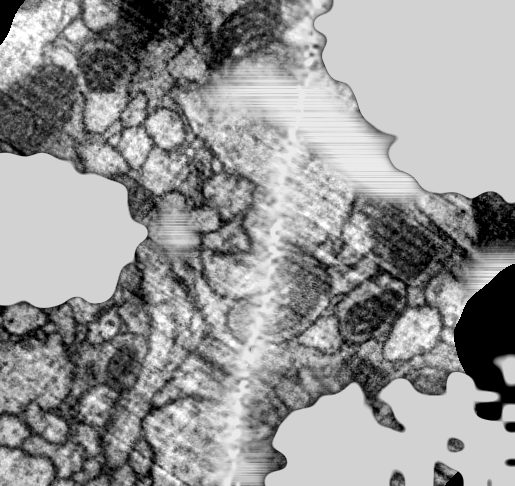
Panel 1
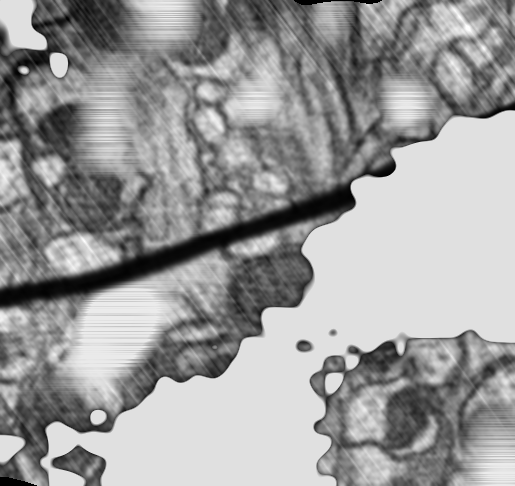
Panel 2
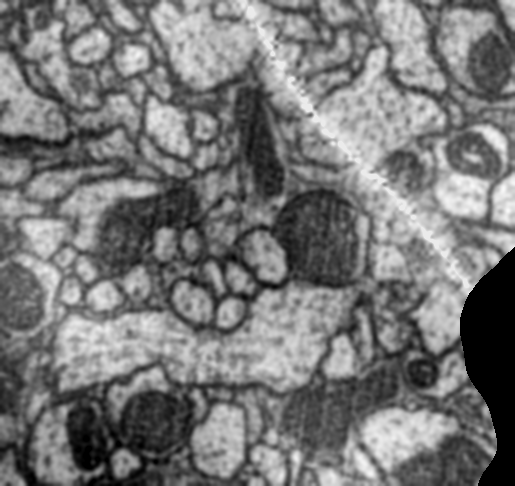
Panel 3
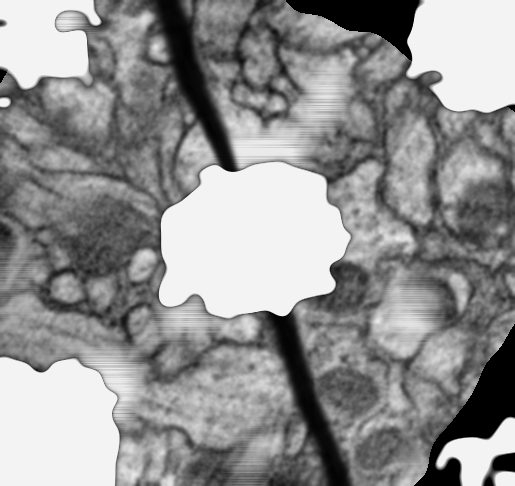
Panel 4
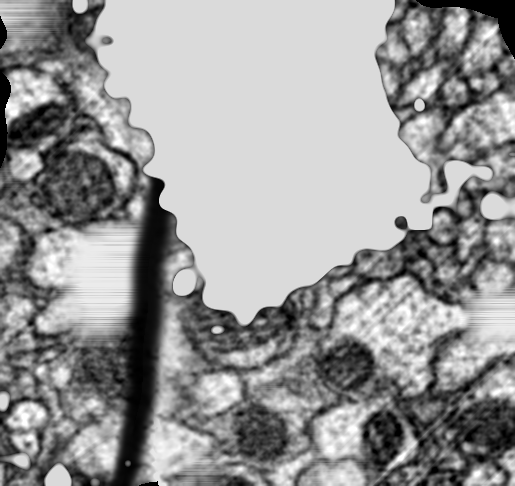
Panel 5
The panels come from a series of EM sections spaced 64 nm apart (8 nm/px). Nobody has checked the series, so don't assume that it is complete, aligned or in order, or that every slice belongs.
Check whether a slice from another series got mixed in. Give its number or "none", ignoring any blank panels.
none

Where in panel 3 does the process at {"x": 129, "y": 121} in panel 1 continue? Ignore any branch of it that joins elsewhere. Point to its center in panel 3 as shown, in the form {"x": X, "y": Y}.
{"x": 73, "y": 290}

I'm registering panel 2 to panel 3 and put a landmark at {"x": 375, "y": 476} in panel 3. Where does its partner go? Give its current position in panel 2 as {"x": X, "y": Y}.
{"x": 48, "y": 363}

